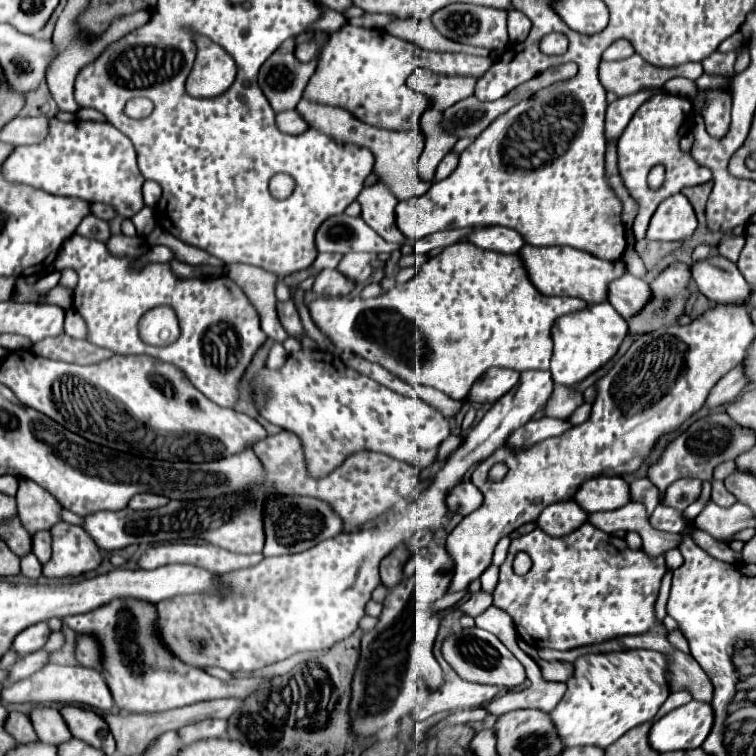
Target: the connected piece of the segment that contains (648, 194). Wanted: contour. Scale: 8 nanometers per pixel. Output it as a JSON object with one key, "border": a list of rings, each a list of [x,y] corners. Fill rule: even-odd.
{"border":[[[659,93],[653,95],[639,107],[624,129],[622,137],[618,140],[617,152],[620,175],[622,175],[630,195],[640,205],[638,217],[636,217],[634,227],[632,227],[636,239],[640,239],[640,241],[646,237],[650,217],[654,215],[656,207],[664,199],[680,193],[684,187],[696,187],[696,185],[712,181],[712,171],[698,165],[690,153],[684,153],[680,149],[680,139],[682,139],[682,135],[686,135],[692,129],[692,119],[694,119],[694,105],[690,99],[668,93]],[[654,165],[666,167],[666,179],[658,191],[650,191],[650,187],[646,185],[646,177]]]}

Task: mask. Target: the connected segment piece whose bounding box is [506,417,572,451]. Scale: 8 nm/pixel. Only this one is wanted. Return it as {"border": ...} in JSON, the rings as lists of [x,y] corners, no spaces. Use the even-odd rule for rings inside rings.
{"border":[[[542,417],[538,421],[528,421],[526,425],[518,427],[514,433],[510,433],[510,439],[506,439],[506,445],[510,445],[510,449],[524,451],[548,437],[558,437],[558,435],[566,433],[568,429],[572,429],[570,421]]]}

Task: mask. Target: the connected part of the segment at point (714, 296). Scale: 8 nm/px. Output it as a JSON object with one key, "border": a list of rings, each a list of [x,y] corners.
{"border":[[[710,255],[692,265],[692,279],[702,295],[714,303],[742,303],[750,297],[752,287],[742,279],[736,263],[722,255]]]}

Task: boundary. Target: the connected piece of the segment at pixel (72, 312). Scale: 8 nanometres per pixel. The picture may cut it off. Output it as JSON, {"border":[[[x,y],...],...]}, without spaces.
{"border":[[[74,308],[68,309],[65,313],[64,333],[68,333],[74,339],[86,339],[86,335],[88,335],[82,315],[78,314]]]}

